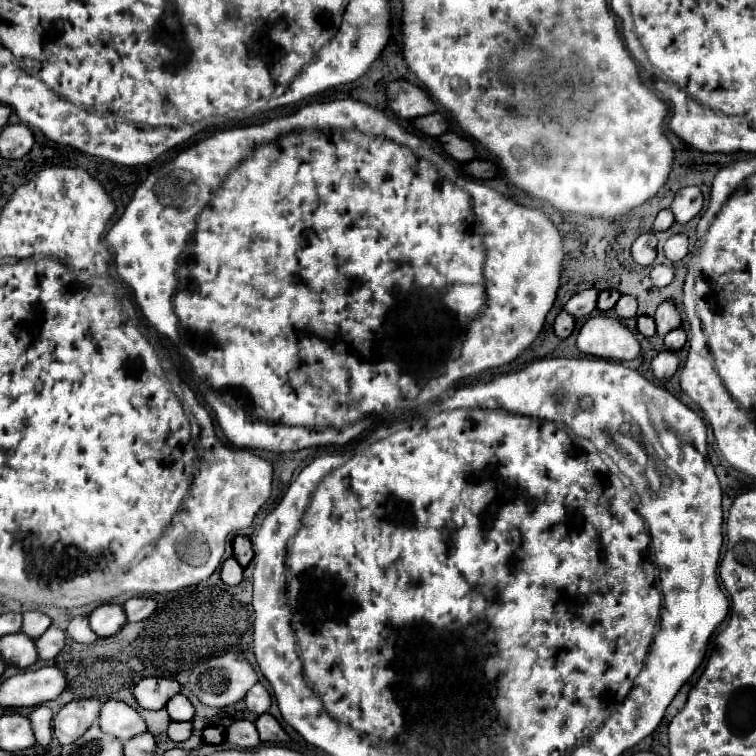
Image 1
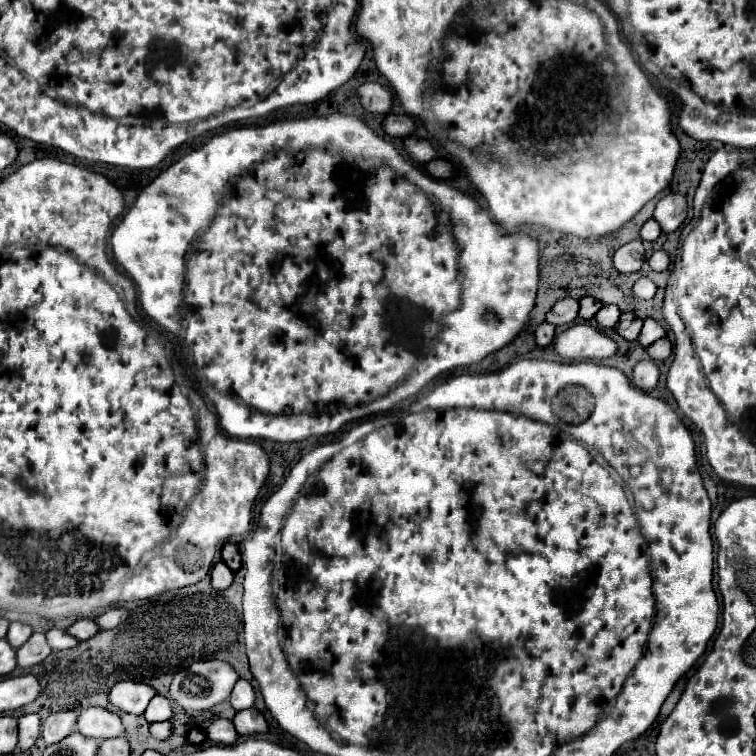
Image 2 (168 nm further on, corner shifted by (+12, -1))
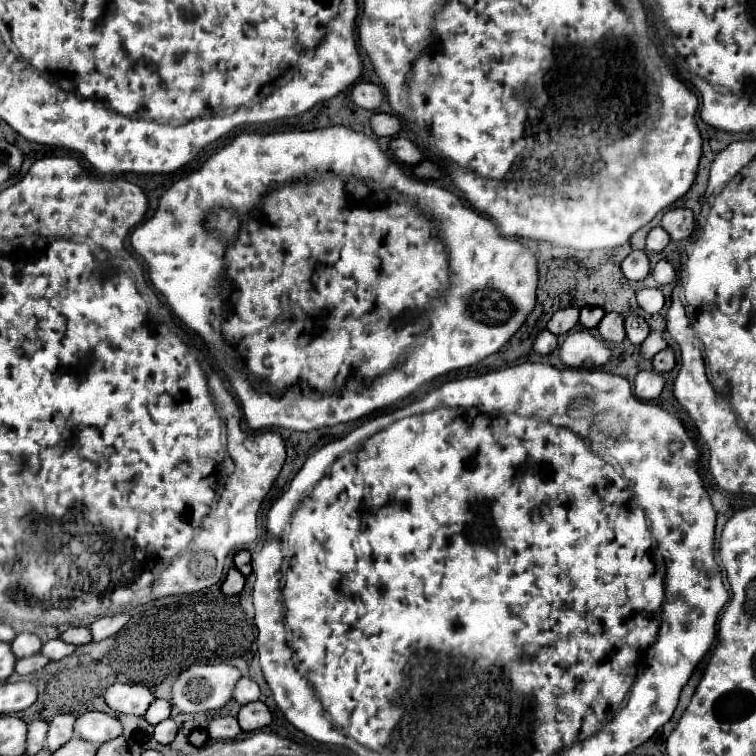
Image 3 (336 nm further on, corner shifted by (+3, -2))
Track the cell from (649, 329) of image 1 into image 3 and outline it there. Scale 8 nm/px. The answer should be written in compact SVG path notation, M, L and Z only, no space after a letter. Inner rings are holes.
M629 315L625 317L625 331L627 331L627 339L635 345L641 345L647 335L649 335L649 325L645 323L643 317L639 315Z

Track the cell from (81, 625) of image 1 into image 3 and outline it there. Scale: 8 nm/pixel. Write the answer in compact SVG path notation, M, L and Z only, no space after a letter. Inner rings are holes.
M51 639L51 641L47 641L47 643L41 647L41 653L43 653L49 661L59 661L59 659L71 655L73 651L75 651L75 645L69 645L69 643L61 641L61 639Z

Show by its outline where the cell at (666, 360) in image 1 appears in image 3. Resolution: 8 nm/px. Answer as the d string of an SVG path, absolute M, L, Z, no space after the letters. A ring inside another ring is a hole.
M641 371L635 377L635 395L643 401L653 401L663 389L663 377L655 371Z

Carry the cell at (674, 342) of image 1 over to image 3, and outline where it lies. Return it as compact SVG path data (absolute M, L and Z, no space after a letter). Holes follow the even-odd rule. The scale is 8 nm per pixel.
M667 347L667 349L663 349L661 353L657 353L655 357L653 357L653 371L657 371L657 373L667 373L667 371L671 371L675 367L675 355L673 355L673 351Z

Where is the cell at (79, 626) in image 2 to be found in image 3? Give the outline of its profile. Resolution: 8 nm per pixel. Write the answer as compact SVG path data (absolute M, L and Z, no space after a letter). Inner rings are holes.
M69 627L67 631L61 633L61 639L73 645L85 645L91 641L91 633L87 627Z

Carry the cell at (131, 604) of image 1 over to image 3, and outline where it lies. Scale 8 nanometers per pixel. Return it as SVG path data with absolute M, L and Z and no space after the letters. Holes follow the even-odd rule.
M117 613L117 615L101 617L101 619L93 621L89 625L89 631L93 635L93 641L103 641L103 639L115 635L127 621L129 621L129 615L125 615L125 613Z

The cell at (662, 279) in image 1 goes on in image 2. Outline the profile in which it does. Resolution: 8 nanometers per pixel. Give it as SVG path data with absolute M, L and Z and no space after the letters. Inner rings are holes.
M640 278L636 284L634 284L634 294L638 296L638 298L644 298L644 300L648 300L648 298L652 298L654 294L656 294L656 284L652 282L652 280L648 280L648 278Z

